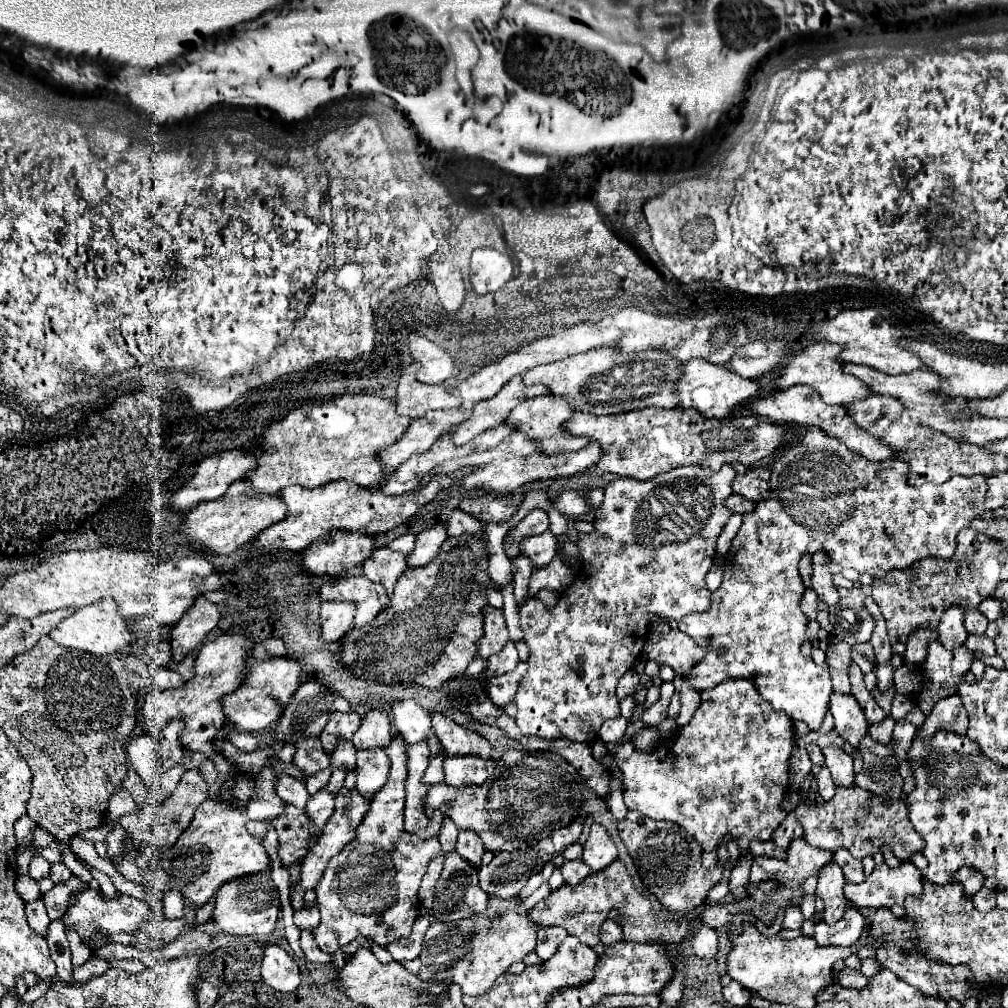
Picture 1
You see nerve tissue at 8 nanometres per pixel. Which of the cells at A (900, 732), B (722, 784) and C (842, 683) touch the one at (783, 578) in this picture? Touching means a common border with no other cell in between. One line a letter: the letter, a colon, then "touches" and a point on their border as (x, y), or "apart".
A: apart
B: touches (755, 689)
C: touches (830, 676)

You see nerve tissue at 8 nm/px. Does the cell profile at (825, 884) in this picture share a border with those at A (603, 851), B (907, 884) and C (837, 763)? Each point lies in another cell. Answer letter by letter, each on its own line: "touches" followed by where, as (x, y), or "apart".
A: apart
B: touches (843, 891)
C: apart

